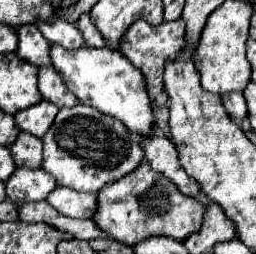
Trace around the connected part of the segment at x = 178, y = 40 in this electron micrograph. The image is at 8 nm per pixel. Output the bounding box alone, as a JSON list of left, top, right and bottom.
[120,19,184,105]

